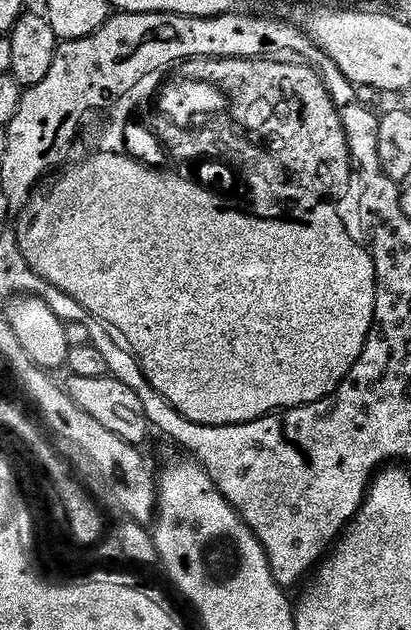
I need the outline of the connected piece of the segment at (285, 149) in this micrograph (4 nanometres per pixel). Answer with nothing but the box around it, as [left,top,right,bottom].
[16,102,374,426]

